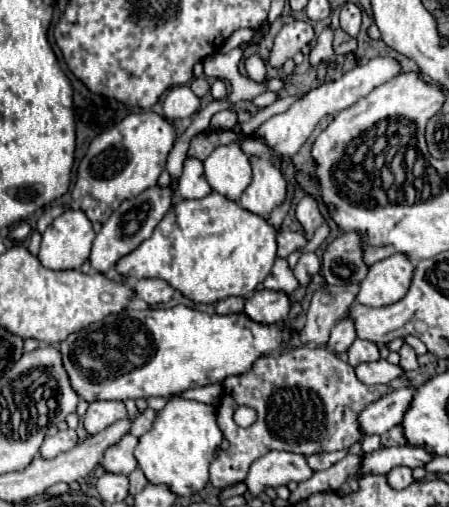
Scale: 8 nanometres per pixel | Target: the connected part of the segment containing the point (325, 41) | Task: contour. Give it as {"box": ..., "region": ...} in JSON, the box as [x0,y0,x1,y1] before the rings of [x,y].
{"box":[309,28,337,68],"region":[[[325,28],[319,36],[317,36],[317,44],[313,46],[313,50],[309,52],[309,66],[315,68],[319,64],[319,60],[327,60],[331,68],[337,66],[337,60],[335,60],[335,52],[331,48],[331,42],[333,42],[333,32],[331,28]]]}

